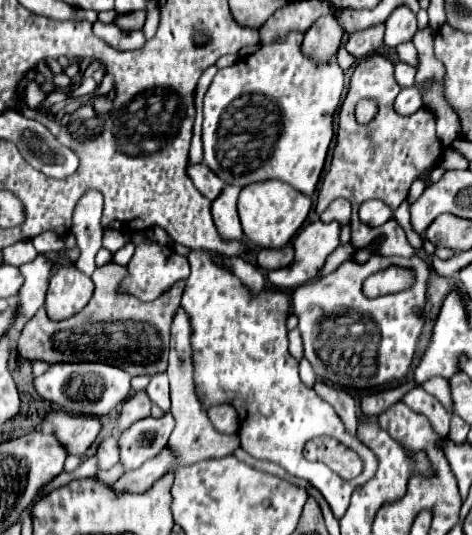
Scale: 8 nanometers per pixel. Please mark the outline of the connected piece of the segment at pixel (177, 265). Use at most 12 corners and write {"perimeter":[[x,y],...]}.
{"perimeter":[[133,235],[125,293],[153,301],[189,277],[171,245]]}

